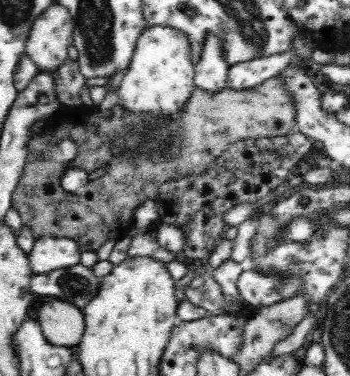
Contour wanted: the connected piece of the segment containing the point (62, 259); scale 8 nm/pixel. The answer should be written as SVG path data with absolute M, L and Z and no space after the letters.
M40 236L28 254L33 274L46 274L56 268L80 263L78 245L74 239L60 236Z

